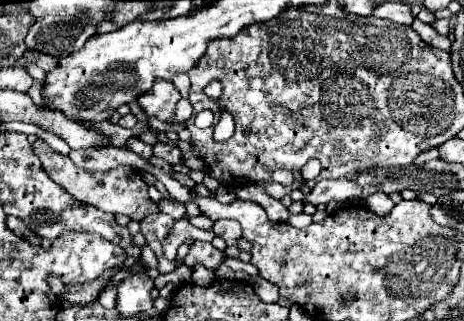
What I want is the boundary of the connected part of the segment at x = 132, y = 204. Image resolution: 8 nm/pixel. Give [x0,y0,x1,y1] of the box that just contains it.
[32,139,159,222]

